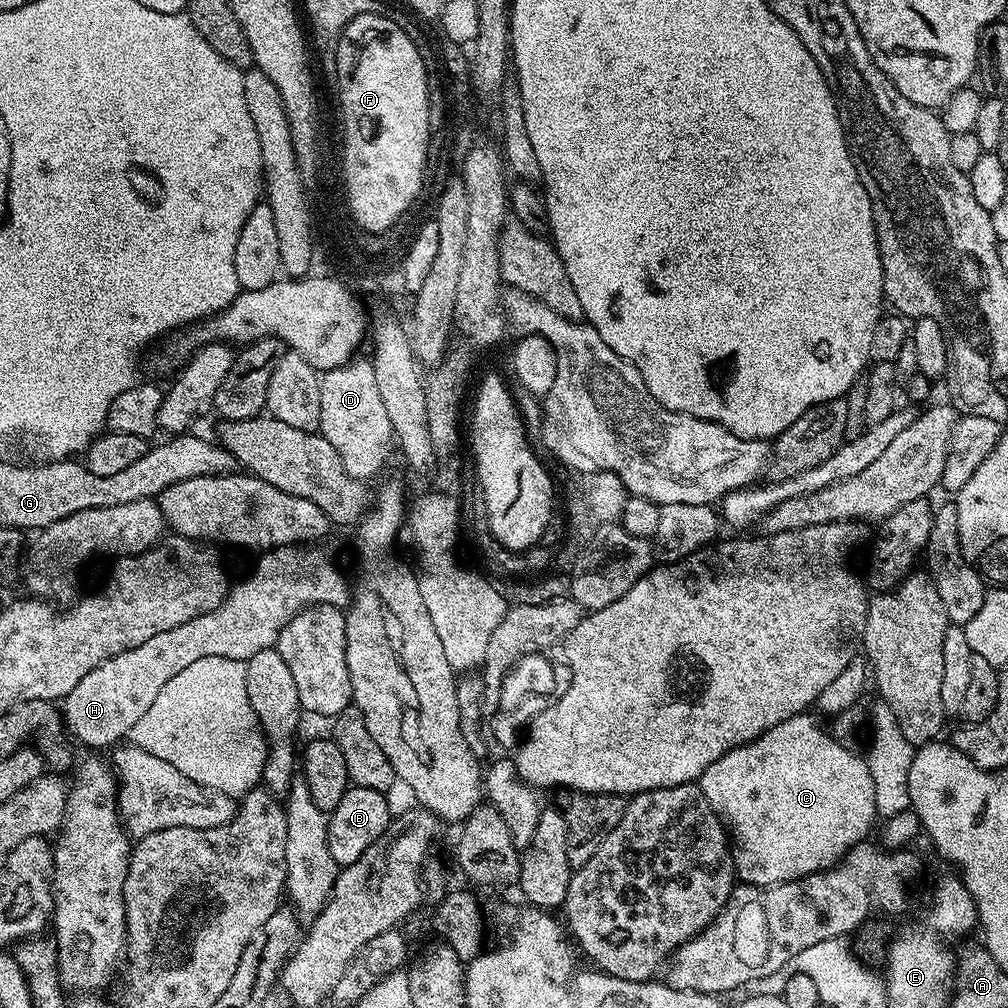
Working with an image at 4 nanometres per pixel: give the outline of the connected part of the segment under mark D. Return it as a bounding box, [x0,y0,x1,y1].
[318,358,394,482]

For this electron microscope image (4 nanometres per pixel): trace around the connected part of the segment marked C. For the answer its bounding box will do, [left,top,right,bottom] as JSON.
[698,714,878,888]

